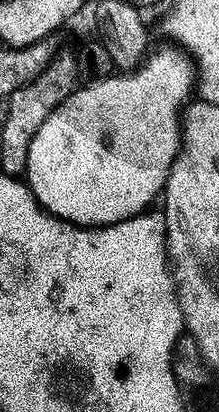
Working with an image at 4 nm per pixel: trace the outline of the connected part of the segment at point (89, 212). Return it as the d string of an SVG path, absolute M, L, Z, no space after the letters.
M167 47L171 48L159 48L156 52L154 49L144 59L143 63L134 70L127 70L122 74L115 74L119 76L107 76L104 80L95 80L92 84L85 85L86 83L84 83L82 86L76 87L71 96L65 98L65 102L61 102L61 106L57 106L57 110L53 110L53 114L49 114L49 118L45 118L45 123L41 125L41 130L37 130L37 134L29 146L29 158L27 159L25 173L25 182L30 186L35 199L39 201L39 207L44 208L46 212L50 212L58 220L68 220L69 223L80 228L104 228L107 224L116 224L122 220L139 216L154 205L151 204L154 200L156 203L160 199L163 189L167 186L169 170L179 152L181 113L188 101L192 99L193 89L197 84L197 69L191 57L178 47Z

